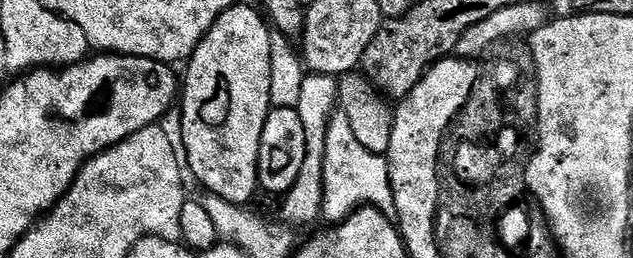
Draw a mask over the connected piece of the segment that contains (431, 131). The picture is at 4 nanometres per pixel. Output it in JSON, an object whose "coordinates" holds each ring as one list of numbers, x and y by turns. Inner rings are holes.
{"coordinates":[[518,38,507,39,505,42,493,45,485,58,437,60,423,74,422,81,414,87,414,91,408,93,406,99,393,109,394,125,392,126,391,146,385,157,390,161,394,211,402,208,402,216,418,216,418,212,422,212,422,204,426,204,426,212,430,212,430,233,436,236,440,230,440,218,443,215,440,206,444,204,444,197,436,190,432,162,434,162,434,150,438,152,442,136,450,136,448,124,444,126,444,122,448,120,448,102,462,102,468,88,476,90,478,84,514,84,514,56,530,56,530,52,526,52,526,44],[430,88,434,88,432,90,434,102,436,102,434,110,424,108,428,100,422,94,424,90,428,92],[426,122,434,122,434,124,430,126],[416,140,422,142,422,146,430,144,432,148,426,150,430,154,412,154]]}

